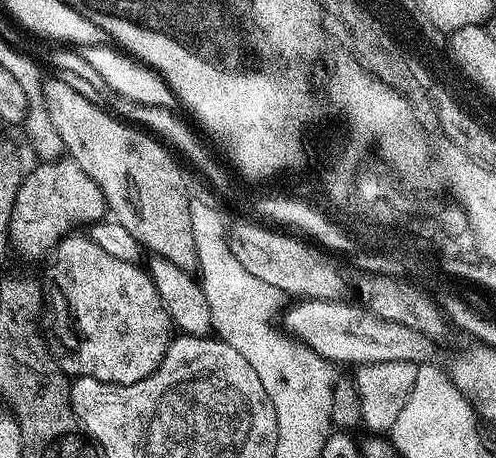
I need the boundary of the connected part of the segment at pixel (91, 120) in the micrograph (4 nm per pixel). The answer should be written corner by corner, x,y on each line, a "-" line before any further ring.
46,78
41,85
41,95
45,100
45,108
51,117
51,125
55,125
55,133
59,133
62,148
68,158
99,185
105,198
108,214
116,219
135,241
139,241
146,252
151,252
158,259
171,261
171,265
179,265
179,269
190,273
196,272
199,256
197,254
197,232
195,230
195,211
189,207
191,187
187,175
181,172
181,167
164,151
166,148
152,134
122,121
116,114
96,107
81,91
76,91
64,78

